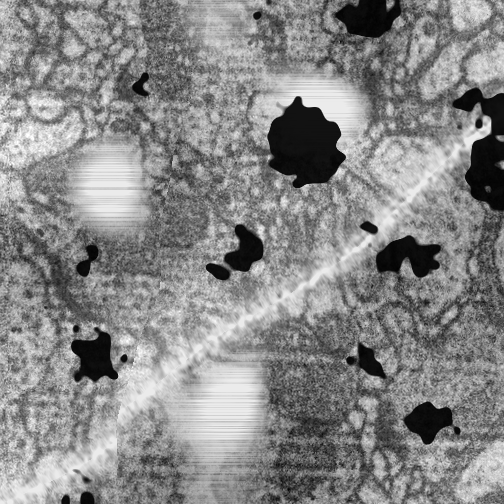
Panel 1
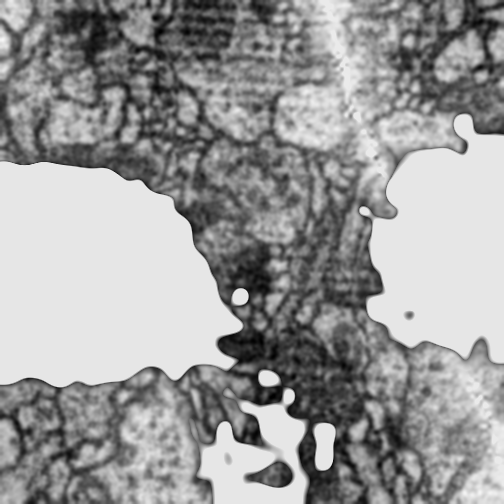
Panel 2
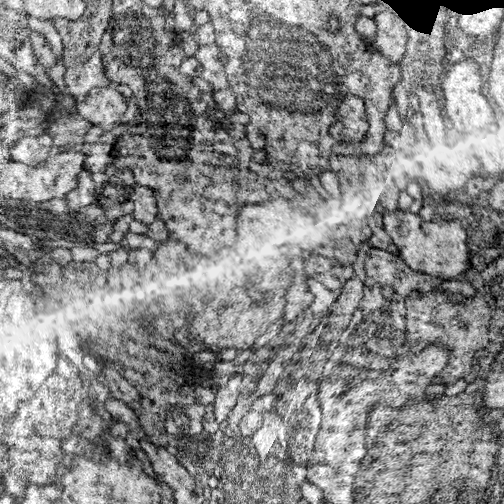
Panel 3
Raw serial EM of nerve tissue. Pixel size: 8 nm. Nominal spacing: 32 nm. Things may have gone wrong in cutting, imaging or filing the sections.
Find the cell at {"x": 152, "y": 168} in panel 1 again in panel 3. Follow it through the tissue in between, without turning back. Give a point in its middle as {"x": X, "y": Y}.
{"x": 146, "y": 211}

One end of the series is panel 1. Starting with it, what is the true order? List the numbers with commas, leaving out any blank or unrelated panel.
1, 2, 3

